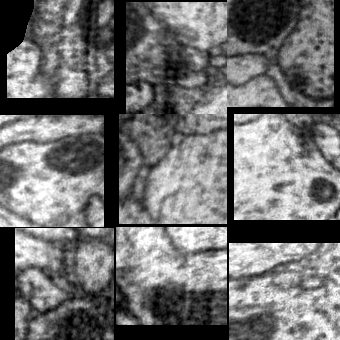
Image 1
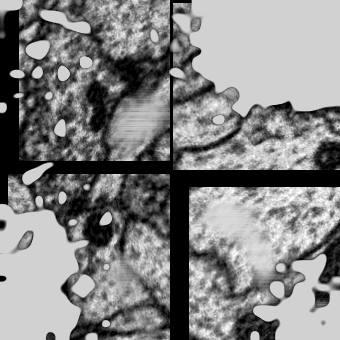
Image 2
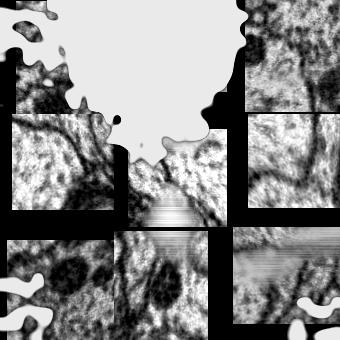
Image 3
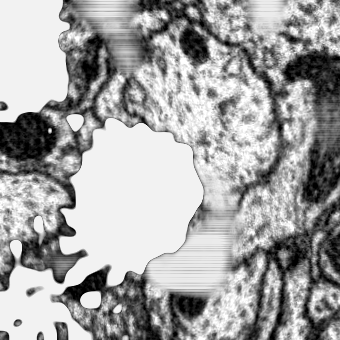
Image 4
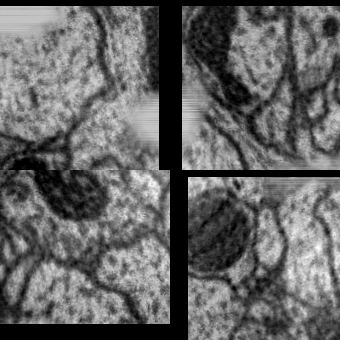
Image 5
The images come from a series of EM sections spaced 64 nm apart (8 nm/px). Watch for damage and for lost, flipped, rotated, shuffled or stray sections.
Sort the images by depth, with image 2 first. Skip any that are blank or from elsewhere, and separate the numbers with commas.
2, 3, 4, 1, 5

